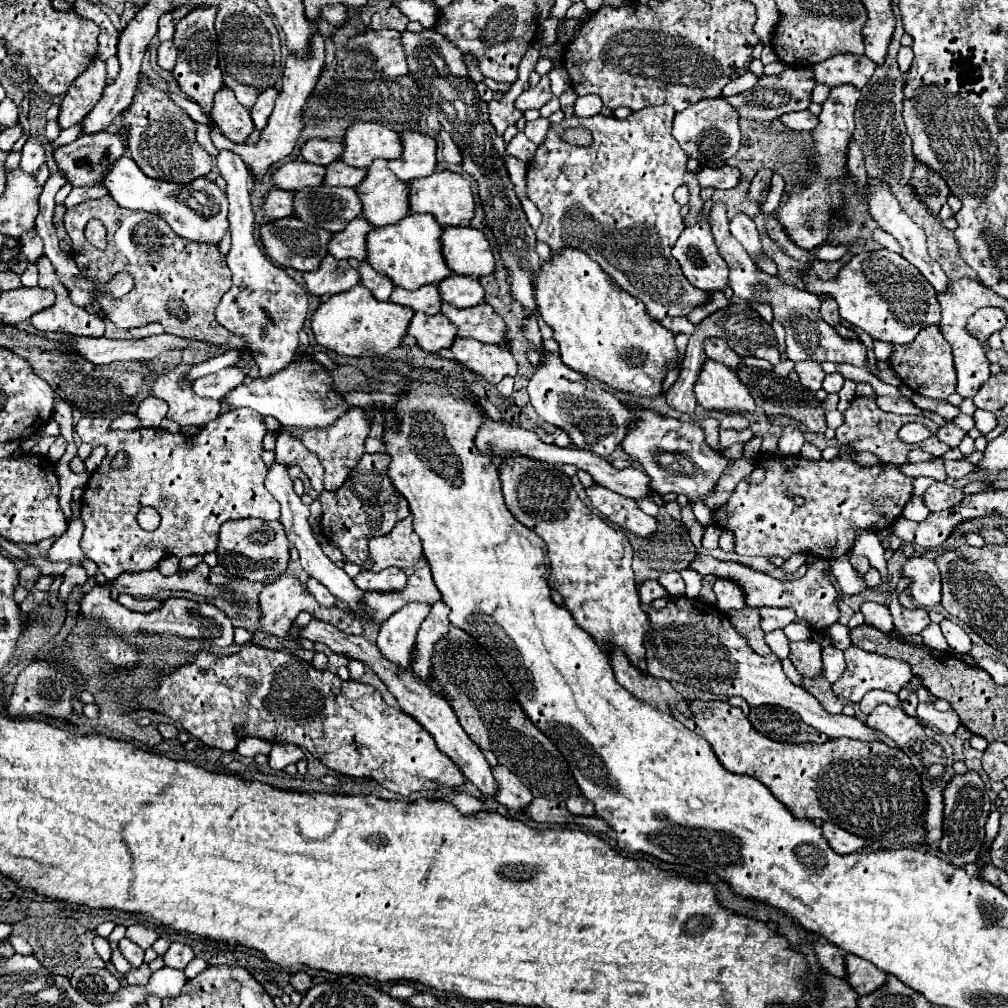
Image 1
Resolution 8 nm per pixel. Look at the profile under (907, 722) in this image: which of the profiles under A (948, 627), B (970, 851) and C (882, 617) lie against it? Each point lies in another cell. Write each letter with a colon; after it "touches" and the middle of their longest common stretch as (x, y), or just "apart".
A: apart
B: touches (943, 808)
C: apart

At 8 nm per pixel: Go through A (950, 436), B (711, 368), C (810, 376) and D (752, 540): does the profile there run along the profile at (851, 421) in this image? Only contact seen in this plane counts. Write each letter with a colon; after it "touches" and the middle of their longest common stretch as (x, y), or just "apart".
A: touches (940, 440)
B: apart
C: apart
D: touches (890, 462)

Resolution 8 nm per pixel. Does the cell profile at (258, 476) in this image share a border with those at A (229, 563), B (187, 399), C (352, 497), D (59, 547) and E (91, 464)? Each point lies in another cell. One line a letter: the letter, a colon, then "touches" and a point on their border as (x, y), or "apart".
A: touches (240, 518)
B: touches (212, 420)
C: apart
D: touches (82, 532)
E: touches (104, 457)

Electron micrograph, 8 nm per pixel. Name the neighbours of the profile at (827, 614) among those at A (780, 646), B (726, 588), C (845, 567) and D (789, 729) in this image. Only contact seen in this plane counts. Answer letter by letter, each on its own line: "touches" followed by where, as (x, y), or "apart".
A: apart
B: touches (738, 585)
C: touches (830, 568)
D: apart

